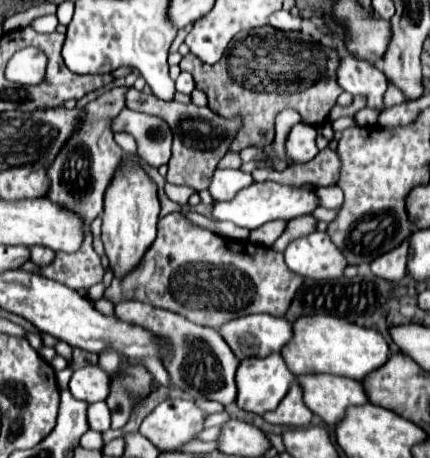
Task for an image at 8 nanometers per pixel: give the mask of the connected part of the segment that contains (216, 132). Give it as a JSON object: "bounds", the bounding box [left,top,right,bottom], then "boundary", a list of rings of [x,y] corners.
{"bounds":[126,87,242,191],"boundary":[[[130,87],[126,93],[126,107],[134,109],[134,111],[148,113],[148,115],[162,117],[170,125],[172,135],[174,135],[174,143],[172,143],[172,159],[168,161],[170,169],[168,169],[166,181],[174,183],[174,185],[188,185],[188,187],[194,187],[196,191],[210,187],[210,177],[212,177],[218,161],[228,151],[230,141],[234,141],[238,129],[242,127],[240,117],[224,119],[222,115],[208,109],[208,105],[198,107],[194,103],[162,101],[162,99],[154,97],[152,93],[136,91],[134,87]]]}

